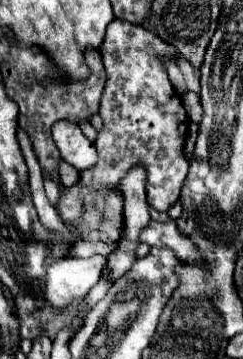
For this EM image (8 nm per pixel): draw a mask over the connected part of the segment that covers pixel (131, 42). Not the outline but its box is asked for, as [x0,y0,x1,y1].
[55,19,189,243]

